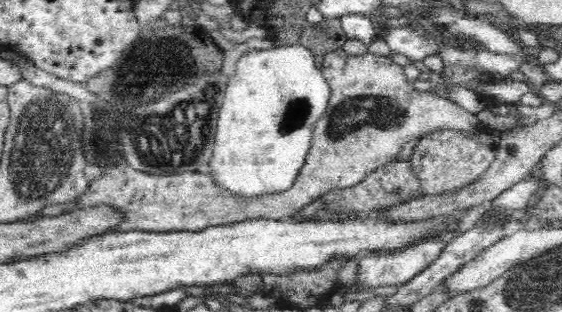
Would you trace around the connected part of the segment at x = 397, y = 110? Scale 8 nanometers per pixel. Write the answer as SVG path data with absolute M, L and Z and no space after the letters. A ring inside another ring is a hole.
M338 48L338 51L324 55L320 71L331 89L329 104L314 124L313 145L301 172L286 191L244 197L218 187L210 174L150 175L124 163L106 169L75 201L80 209L108 203L124 212L126 219L117 227L118 232L196 232L246 219L284 220L294 217L297 211L318 199L318 195L358 185L370 172L396 158L400 149L416 137L443 129L487 130L478 115L452 100L412 87L402 68L391 56L369 52L350 55Z

